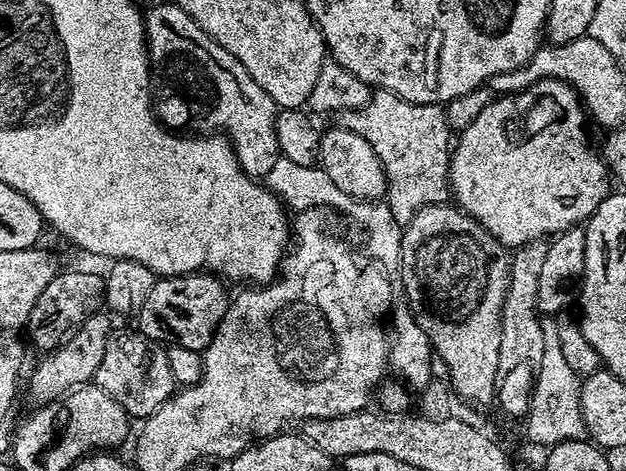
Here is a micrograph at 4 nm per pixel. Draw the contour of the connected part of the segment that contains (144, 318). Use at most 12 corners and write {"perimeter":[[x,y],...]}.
{"perimeter":[[209,273],[159,278],[137,313],[155,343],[205,352],[230,306]]}

